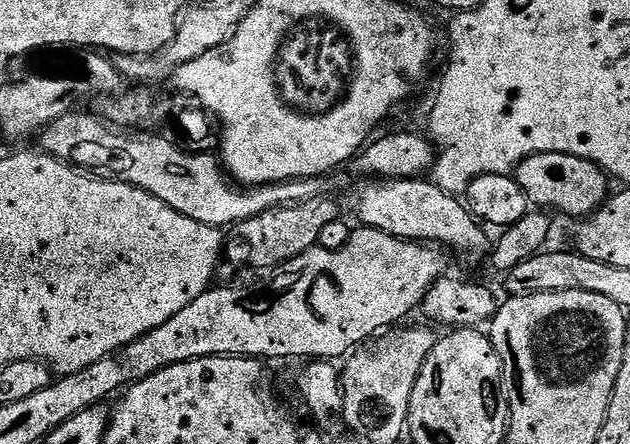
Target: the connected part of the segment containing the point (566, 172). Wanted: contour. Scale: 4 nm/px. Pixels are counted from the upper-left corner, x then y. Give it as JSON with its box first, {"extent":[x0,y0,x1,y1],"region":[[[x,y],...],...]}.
{"extent":[515,152,611,218],"region":[[[540,152],[528,156],[515,169],[515,179],[523,186],[523,194],[527,194],[530,205],[541,210],[554,208],[565,216],[584,218],[593,215],[611,195],[610,177],[590,160],[584,160],[571,154],[555,154]]]}

